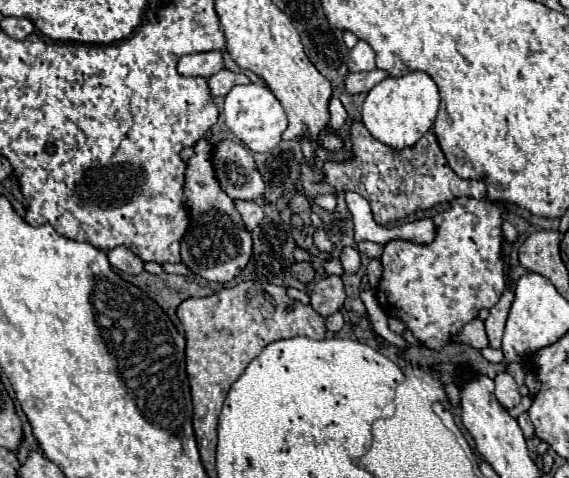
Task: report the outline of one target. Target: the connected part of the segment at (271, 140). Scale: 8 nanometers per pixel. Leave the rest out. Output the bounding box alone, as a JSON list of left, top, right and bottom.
[225,84,287,152]

